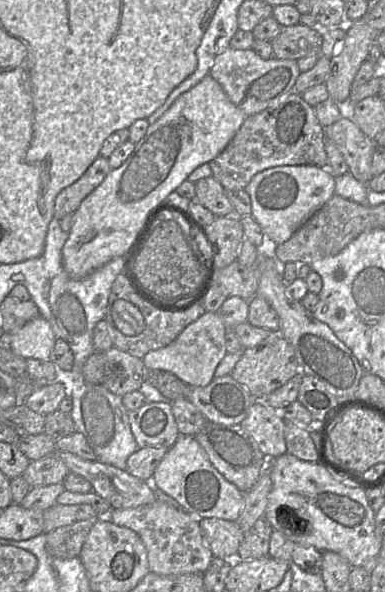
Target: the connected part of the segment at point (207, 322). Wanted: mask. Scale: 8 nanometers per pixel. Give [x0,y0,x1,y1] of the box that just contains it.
[142,311,228,387]

